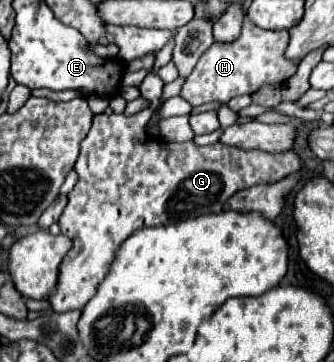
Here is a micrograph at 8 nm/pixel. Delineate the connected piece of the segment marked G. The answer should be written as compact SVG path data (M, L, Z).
M112 113L112 115L94 115L94 123L92 123L92 127L90 127L90 131L88 131L88 135L86 135L86 139L80 143L80 155L78 155L78 161L76 161L76 173L78 173L78 183L76 183L76 187L68 193L68 205L66 205L66 209L64 209L64 213L62 213L62 217L60 217L60 229L62 229L62 233L66 233L72 241L74 241L74 245L72 245L72 249L70 249L70 253L64 257L64 261L62 261L62 265L60 265L60 277L58 277L58 289L56 289L56 293L52 295L52 297L48 297L48 301L52 303L52 309L54 311L58 311L58 313L62 313L62 311L72 311L72 309L82 309L86 303L88 303L88 299L92 299L94 297L94 291L98 289L98 283L102 283L102 279L104 279L104 275L110 271L110 263L112 263L112 259L114 259L114 255L116 255L116 251L118 251L118 247L134 233L134 231L138 231L138 229L142 229L142 227L158 227L158 225L168 225L168 223L178 223L178 221L182 221L182 219L188 219L188 217L198 217L198 215L204 215L204 213L216 213L216 211L222 211L222 207L226 205L226 199L230 199L234 193L238 193L238 191L242 191L242 189L248 189L248 187L252 187L252 185L258 185L258 183L274 183L274 181L278 181L278 179L282 179L282 177L286 177L286 175L290 175L290 173L294 173L294 171L298 171L300 167L302 167L302 161L300 161L300 155L294 151L294 149L290 149L290 151L284 151L284 153L268 153L268 151L258 151L258 149L240 149L240 147L226 147L224 143L214 143L214 145L206 145L206 147L198 147L194 141L184 141L184 143L172 143L172 141L164 141L162 137L152 137L152 135L148 135L146 133L146 128L144 133L138 133L136 131L136 115L132 115L132 117L126 117L126 115L116 115L116 113Z

